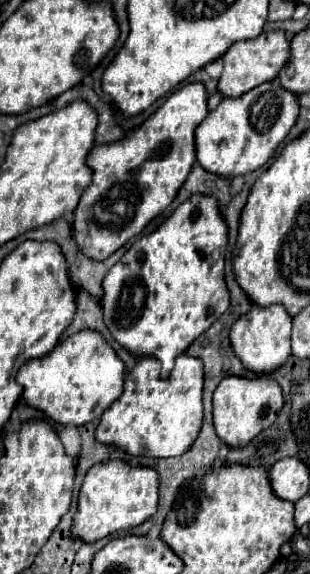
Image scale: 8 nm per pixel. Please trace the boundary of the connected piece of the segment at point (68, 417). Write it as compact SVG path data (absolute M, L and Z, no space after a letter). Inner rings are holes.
M84 329L60 341L52 353L26 361L20 367L18 383L24 387L24 401L62 425L86 425L98 419L124 389L126 367L106 339L92 329Z

